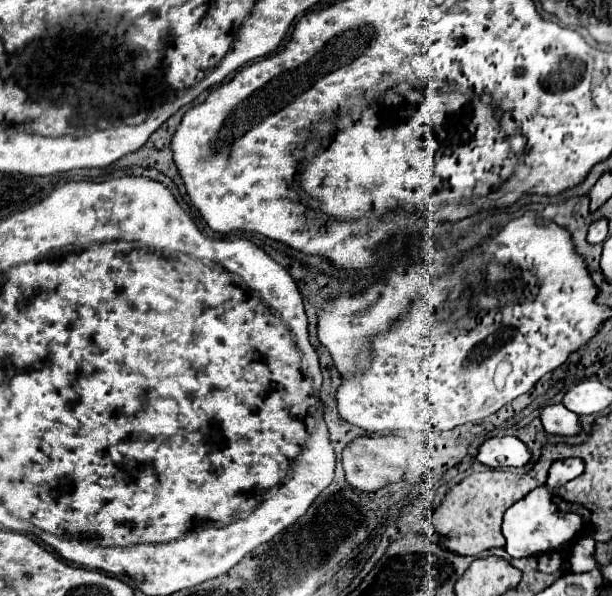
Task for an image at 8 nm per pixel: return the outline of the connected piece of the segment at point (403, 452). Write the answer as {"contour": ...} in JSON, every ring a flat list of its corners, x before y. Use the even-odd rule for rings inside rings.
{"contour":[[365,435,355,441,351,441,343,449,343,469,345,469,345,479,351,487,359,491,377,491,389,483,395,483,403,477,405,467,407,467,407,455,409,455,409,445,405,439,399,437,377,437,377,435]]}

